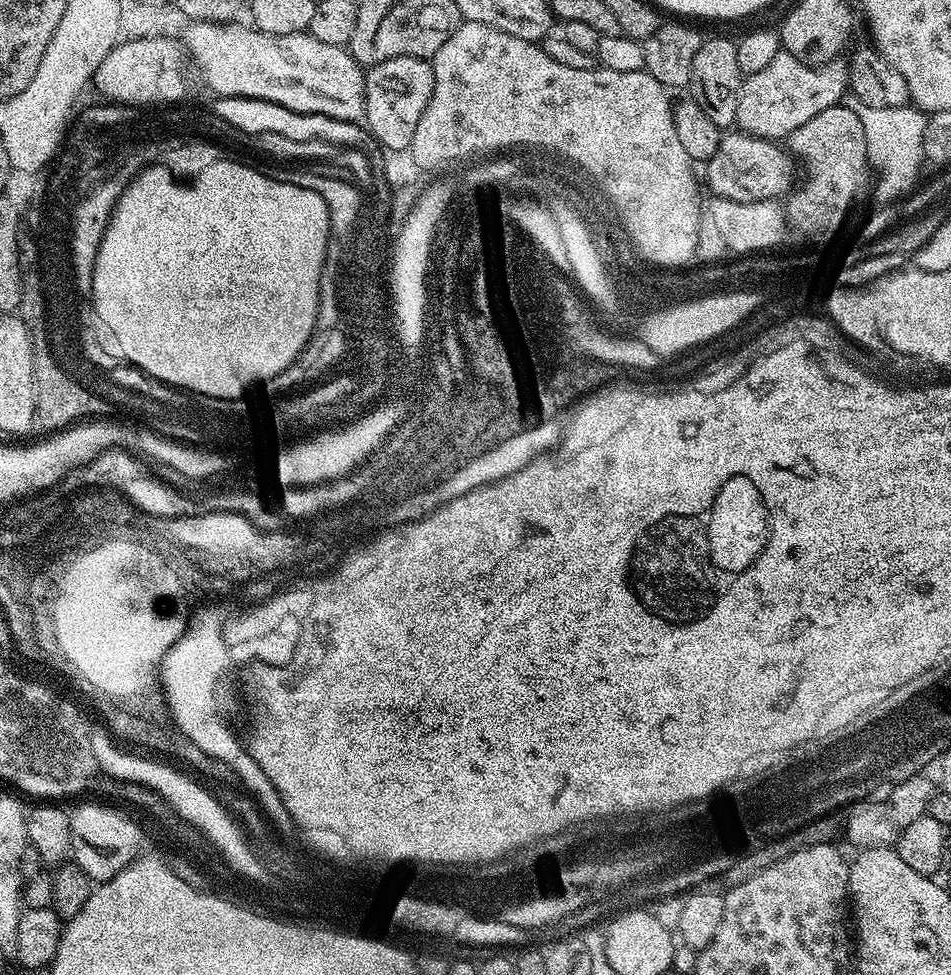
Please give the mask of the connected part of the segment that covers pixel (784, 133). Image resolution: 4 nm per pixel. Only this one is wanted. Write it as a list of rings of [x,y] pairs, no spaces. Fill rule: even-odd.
[[[780,51],[762,70],[743,77],[738,96],[736,124],[739,131],[764,140],[783,141],[798,126],[810,122],[814,114],[841,103],[849,91],[848,65],[837,58],[822,65],[803,64],[794,54]]]

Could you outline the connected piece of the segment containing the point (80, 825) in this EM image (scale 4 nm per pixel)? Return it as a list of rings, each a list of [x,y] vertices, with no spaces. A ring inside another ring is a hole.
[[[84,804],[75,811],[72,810],[71,818],[71,857],[73,863],[81,866],[86,871],[93,883],[101,884],[116,877],[128,864],[139,857],[142,846],[142,832],[139,826],[120,811],[102,806],[100,804]]]

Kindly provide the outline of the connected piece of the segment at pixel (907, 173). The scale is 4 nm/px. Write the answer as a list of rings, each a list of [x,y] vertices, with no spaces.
[[[915,106],[902,108],[860,108],[857,109],[858,118],[863,120],[862,130],[866,134],[866,154],[868,163],[880,175],[880,181],[875,181],[874,192],[880,202],[892,202],[897,198],[913,191],[916,179],[920,176],[920,164],[925,163],[923,152],[923,132],[926,130],[928,116]]]

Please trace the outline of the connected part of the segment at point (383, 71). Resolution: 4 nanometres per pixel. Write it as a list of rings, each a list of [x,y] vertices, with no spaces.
[[[407,56],[390,58],[390,62],[378,62],[364,73],[364,120],[367,130],[384,149],[398,151],[412,147],[414,130],[422,119],[422,110],[426,110],[430,102],[430,94],[434,94],[434,70],[428,60]]]

